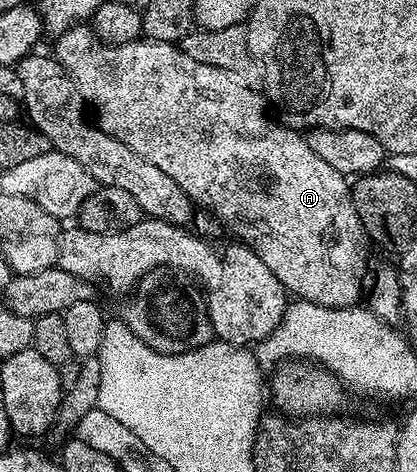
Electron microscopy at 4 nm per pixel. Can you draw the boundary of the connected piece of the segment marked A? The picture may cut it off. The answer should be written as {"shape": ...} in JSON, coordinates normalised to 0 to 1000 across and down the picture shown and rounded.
{"shape":[[[209,51],[170,57],[153,72],[139,74],[129,89],[127,121],[132,129],[144,131],[161,148],[165,163],[180,172],[180,184],[187,186],[201,218],[216,231],[218,225],[228,231],[223,250],[237,273],[252,278],[261,288],[290,297],[309,314],[319,314],[319,322],[329,322],[329,328],[357,339],[374,356],[386,356],[388,364],[396,364],[408,379],[420,381],[434,394],[470,439],[489,436],[492,443],[508,445],[573,502],[566,506],[580,519],[602,523],[616,542],[626,542],[626,551],[635,551],[645,576],[655,576],[655,585],[664,585],[664,593],[674,593],[681,610],[710,633],[770,644],[789,653],[849,648],[863,638],[861,621],[871,623],[875,614],[871,587],[880,581],[885,506],[861,470],[851,434],[842,428],[842,394],[835,379],[818,364],[808,364],[808,356],[779,347],[779,339],[770,339],[770,331],[760,331],[760,322],[751,322],[751,314],[741,314],[734,290],[719,278],[700,275],[698,269],[681,267],[676,258],[652,248],[633,210],[614,193],[602,191],[595,182],[580,182],[576,174],[501,136],[472,136],[472,127],[444,119],[444,110],[432,106],[427,95],[405,89],[326,85],[293,89],[285,97],[261,97],[242,93],[228,78],[225,61]]]}

